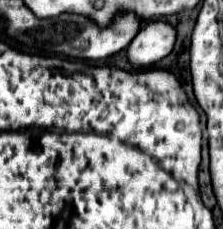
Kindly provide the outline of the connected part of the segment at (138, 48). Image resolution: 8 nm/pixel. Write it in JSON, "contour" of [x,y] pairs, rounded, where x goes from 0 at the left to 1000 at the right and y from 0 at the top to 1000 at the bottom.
{"contour":[[[659,96],[570,201],[570,262],[614,297],[668,297],[758,245],[785,192],[785,131],[749,96]]]}

